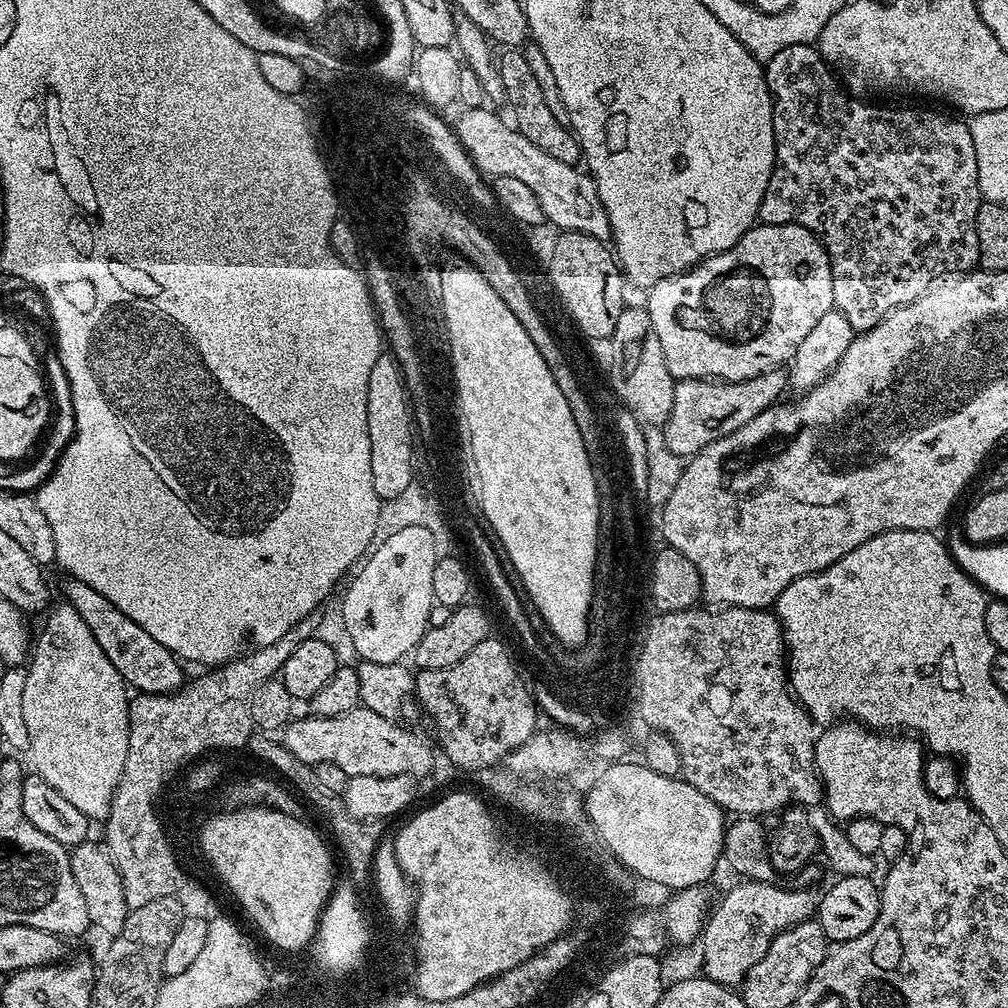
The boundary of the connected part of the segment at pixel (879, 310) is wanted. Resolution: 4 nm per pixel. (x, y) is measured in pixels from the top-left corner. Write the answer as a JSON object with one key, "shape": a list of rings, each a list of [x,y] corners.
{"shape":[[[812,44],[786,46],[766,62],[764,77],[772,95],[772,129],[776,143],[776,165],[768,179],[764,197],[758,213],[762,224],[801,224],[818,237],[830,258],[832,281],[834,282],[834,308],[850,322],[853,333],[869,332],[882,318],[892,313],[893,308],[901,308],[914,298],[926,294],[926,290],[949,273],[963,274],[971,272],[980,264],[978,250],[978,230],[976,219],[982,203],[980,183],[978,182],[978,162],[974,154],[974,138],[968,124],[955,115],[943,116],[940,112],[931,112],[928,108],[875,108],[864,98],[849,94],[842,87],[837,73],[828,67],[820,57],[819,47]]]}

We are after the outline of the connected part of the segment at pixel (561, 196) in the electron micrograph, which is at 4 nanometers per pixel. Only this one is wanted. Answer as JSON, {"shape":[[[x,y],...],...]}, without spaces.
{"shape":[[[460,104],[446,112],[449,127],[477,170],[488,178],[509,176],[520,179],[534,193],[534,198],[538,198],[545,221],[549,225],[552,223],[556,230],[578,231],[605,242],[611,241],[612,227],[606,206],[602,206],[596,183],[587,171],[574,164],[558,162],[558,158],[550,158],[546,150],[534,146],[530,138],[522,135],[519,127],[511,123],[508,125],[498,113],[491,112],[488,108],[491,107]]]}

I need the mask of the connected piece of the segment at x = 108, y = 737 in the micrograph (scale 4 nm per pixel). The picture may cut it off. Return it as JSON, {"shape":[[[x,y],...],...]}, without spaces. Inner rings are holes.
{"shape":[[[67,602],[57,603],[45,617],[46,624],[36,642],[30,650],[28,663],[26,666],[26,685],[23,693],[23,713],[24,721],[28,729],[28,736],[30,742],[29,755],[32,756],[32,762],[35,766],[33,768],[37,775],[40,775],[42,779],[49,782],[50,786],[57,790],[58,794],[62,795],[62,798],[68,799],[69,803],[73,803],[75,807],[82,814],[86,814],[89,821],[100,822],[107,819],[110,806],[112,805],[113,796],[117,790],[117,784],[120,781],[122,770],[126,762],[126,751],[129,750],[129,706],[130,692],[124,679],[118,670],[115,670],[114,666],[110,663],[110,658],[107,658],[106,654],[102,651],[102,646],[95,641],[93,634],[87,629],[86,622],[83,621],[78,615],[78,610],[75,610]]]}

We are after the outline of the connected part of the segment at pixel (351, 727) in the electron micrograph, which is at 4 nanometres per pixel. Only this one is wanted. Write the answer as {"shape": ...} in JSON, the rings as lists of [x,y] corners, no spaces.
{"shape":[[[363,706],[350,710],[341,716],[326,718],[325,716],[305,715],[305,720],[293,719],[283,729],[282,742],[294,758],[310,765],[322,762],[334,762],[341,770],[346,770],[348,776],[377,776],[390,778],[391,776],[407,776],[417,778],[424,776],[432,768],[432,748],[420,736],[415,736],[408,728],[403,728],[403,723],[382,718],[382,714],[374,714],[374,710]]]}

